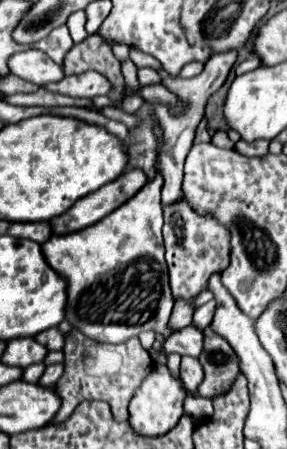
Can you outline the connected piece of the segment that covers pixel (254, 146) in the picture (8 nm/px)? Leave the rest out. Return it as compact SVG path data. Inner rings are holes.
M242 139L236 143L236 151L248 157L266 157L268 155L268 141L260 141L260 143L244 143Z

